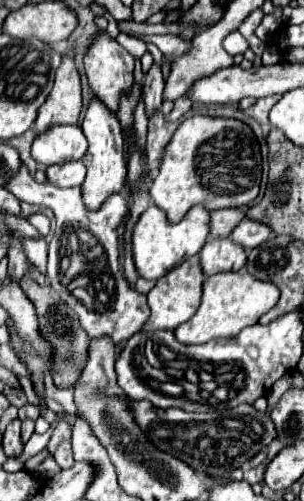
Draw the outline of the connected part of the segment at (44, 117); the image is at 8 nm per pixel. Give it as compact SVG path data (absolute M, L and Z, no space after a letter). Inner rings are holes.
M72 53L62 59L62 65L56 71L54 87L38 109L38 117L34 121L34 135L46 133L56 125L76 125L82 109L80 95L80 75L74 67Z

